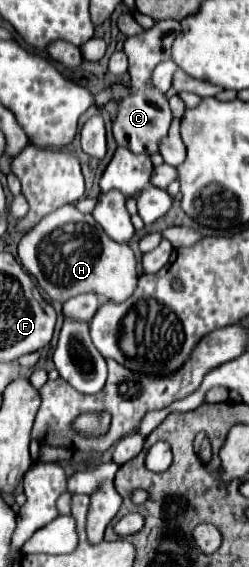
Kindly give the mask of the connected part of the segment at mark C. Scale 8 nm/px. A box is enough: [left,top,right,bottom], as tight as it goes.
[113,21,179,155]

